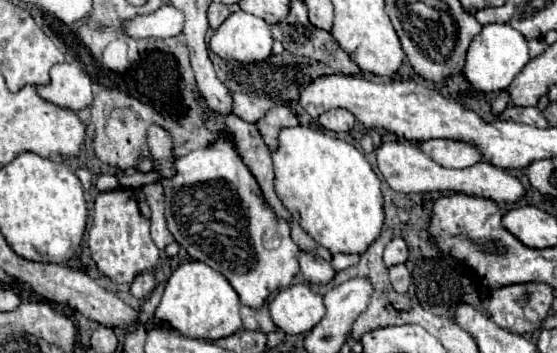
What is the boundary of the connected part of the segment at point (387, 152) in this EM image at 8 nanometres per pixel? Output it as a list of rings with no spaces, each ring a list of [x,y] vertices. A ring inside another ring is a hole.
[[[384,142],[376,150],[376,156],[378,156],[378,168],[384,174],[386,182],[390,184],[392,190],[398,190],[398,192],[406,192],[406,194],[410,192],[464,192],[472,196],[490,198],[494,202],[518,202],[524,196],[524,186],[516,176],[488,162],[478,162],[462,170],[450,170],[430,160],[422,150],[418,150],[410,142]]]

